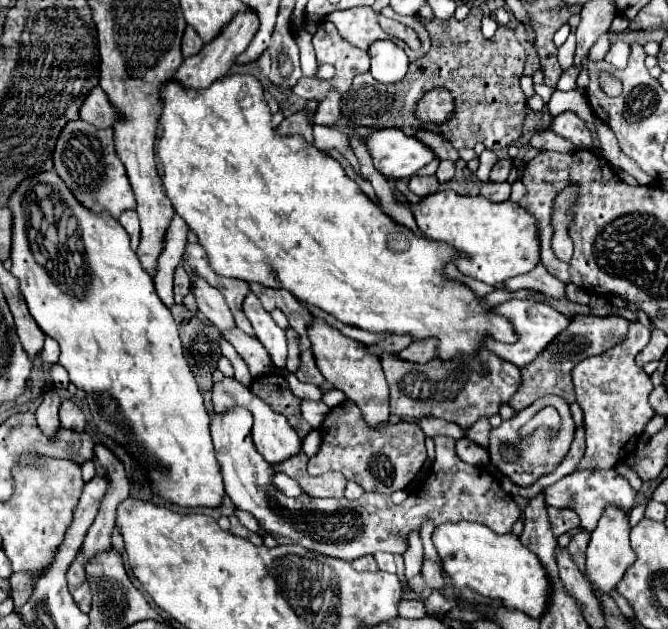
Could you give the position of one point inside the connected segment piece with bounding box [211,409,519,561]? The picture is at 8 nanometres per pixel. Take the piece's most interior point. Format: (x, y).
(454, 490)

